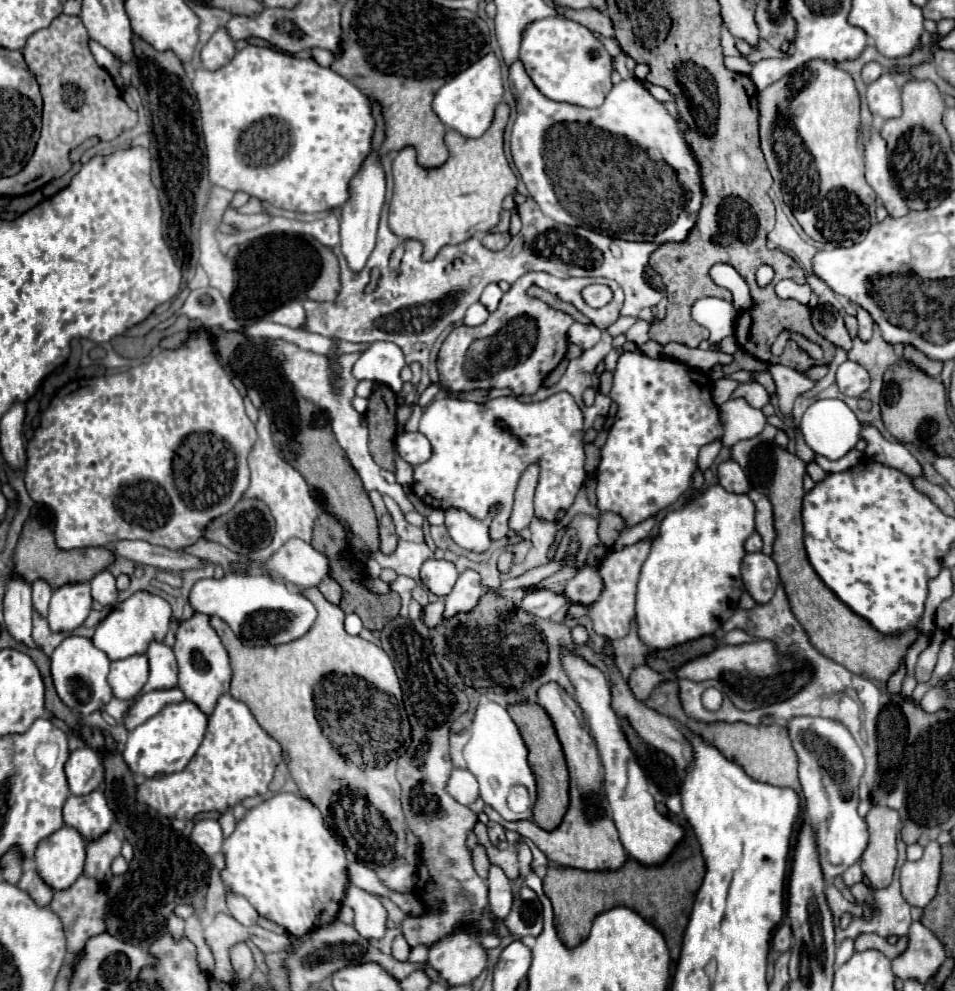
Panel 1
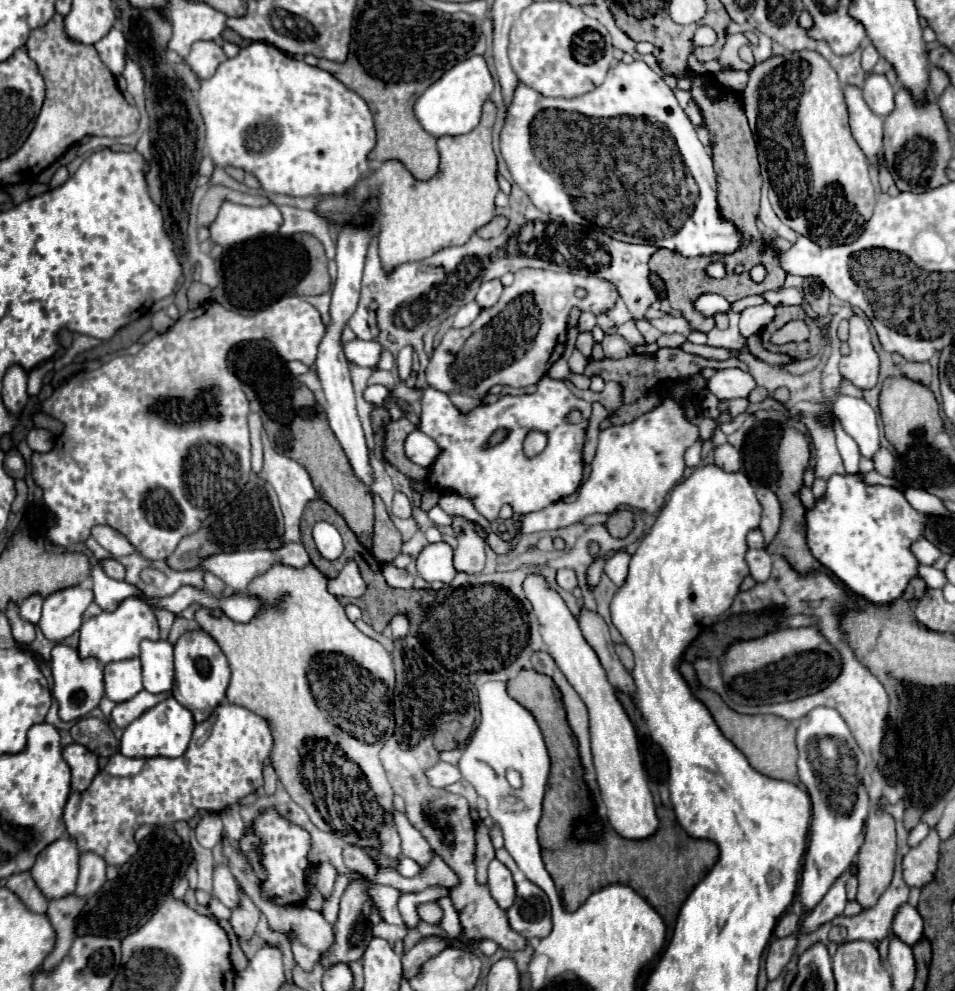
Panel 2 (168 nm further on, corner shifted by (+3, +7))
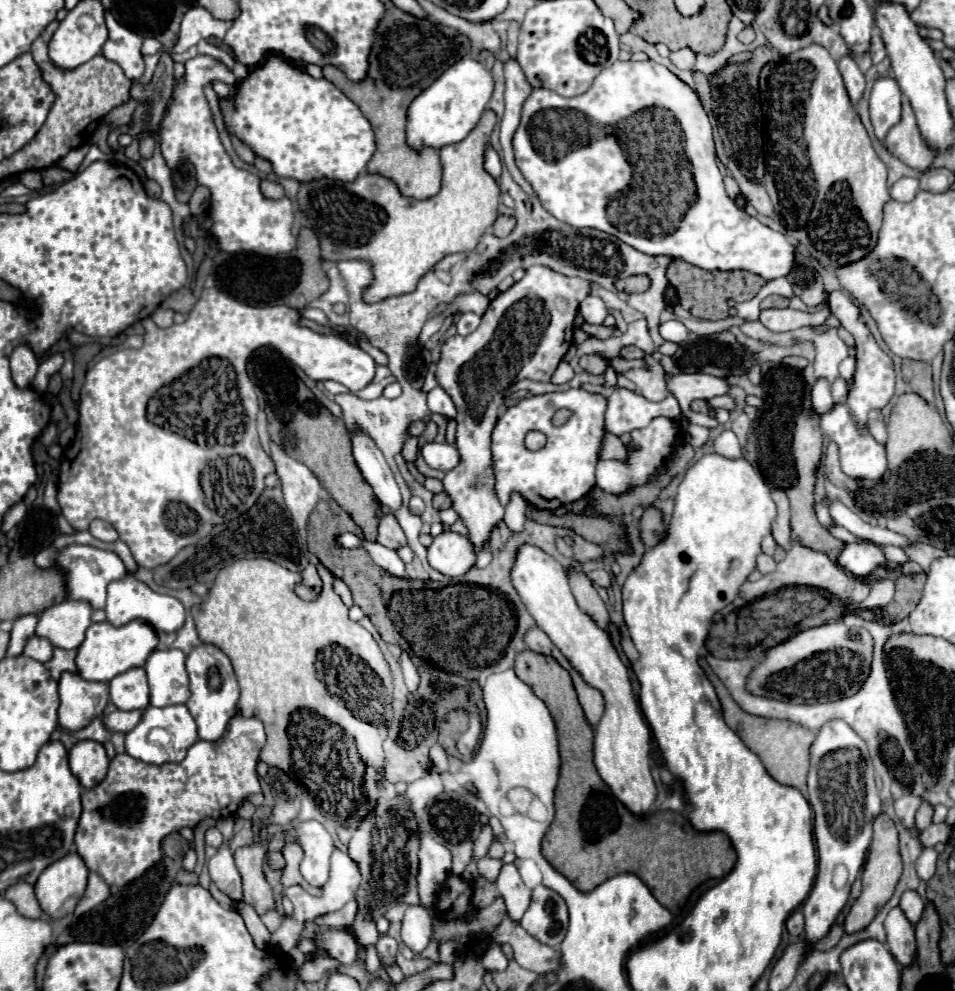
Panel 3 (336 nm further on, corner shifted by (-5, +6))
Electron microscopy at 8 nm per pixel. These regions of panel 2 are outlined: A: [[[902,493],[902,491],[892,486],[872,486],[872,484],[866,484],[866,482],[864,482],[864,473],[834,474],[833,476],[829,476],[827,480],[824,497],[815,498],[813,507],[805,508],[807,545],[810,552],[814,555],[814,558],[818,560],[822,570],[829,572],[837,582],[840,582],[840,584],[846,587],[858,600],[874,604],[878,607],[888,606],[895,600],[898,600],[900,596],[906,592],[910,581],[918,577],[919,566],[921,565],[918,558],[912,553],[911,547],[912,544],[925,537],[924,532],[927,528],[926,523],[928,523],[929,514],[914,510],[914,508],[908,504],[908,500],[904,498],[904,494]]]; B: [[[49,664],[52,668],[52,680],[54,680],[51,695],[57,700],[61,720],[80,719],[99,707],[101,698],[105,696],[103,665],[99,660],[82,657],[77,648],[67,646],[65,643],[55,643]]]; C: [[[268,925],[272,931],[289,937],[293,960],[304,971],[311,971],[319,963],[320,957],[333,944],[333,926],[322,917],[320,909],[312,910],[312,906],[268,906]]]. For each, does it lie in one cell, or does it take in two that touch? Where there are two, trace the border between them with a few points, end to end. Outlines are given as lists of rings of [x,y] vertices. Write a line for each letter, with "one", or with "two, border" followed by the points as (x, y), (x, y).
A: one
B: one
C: one

